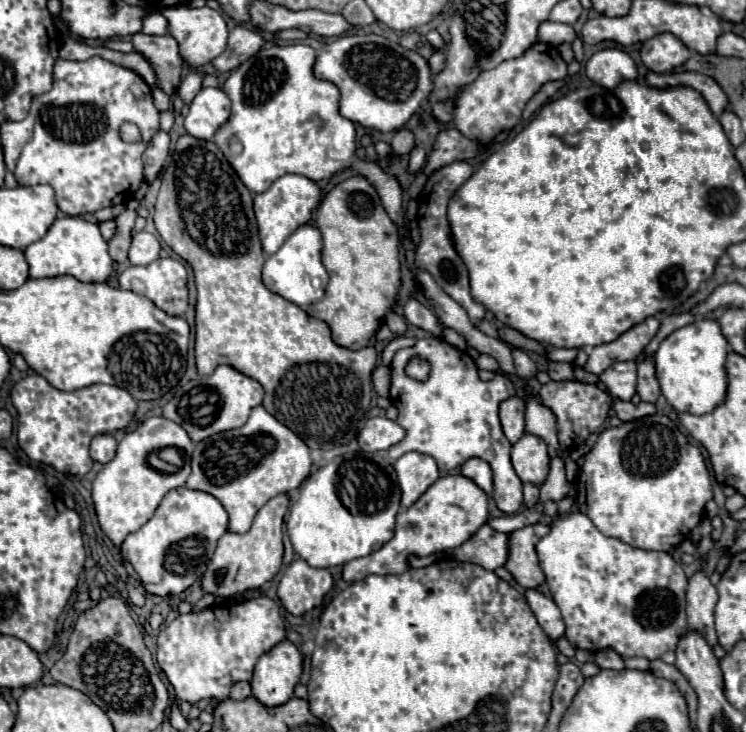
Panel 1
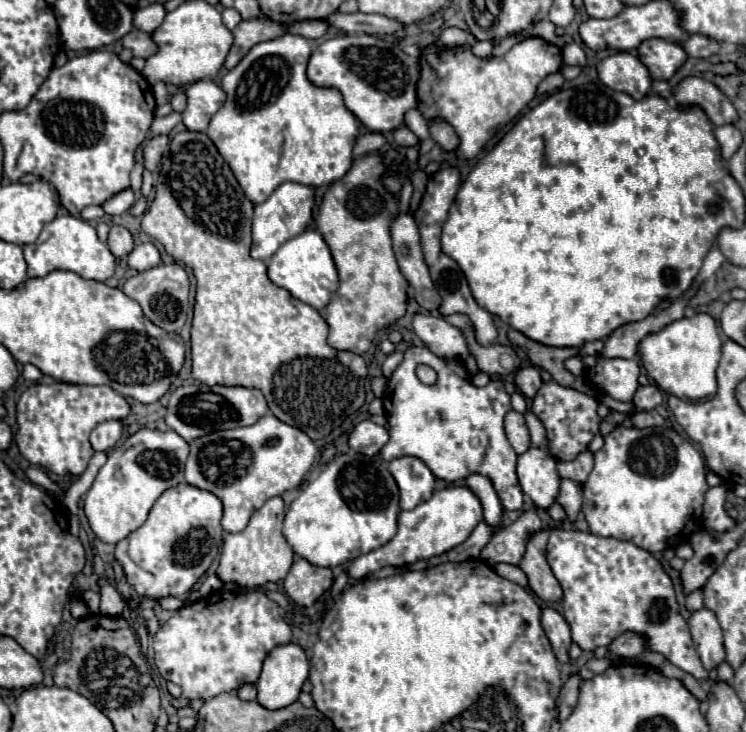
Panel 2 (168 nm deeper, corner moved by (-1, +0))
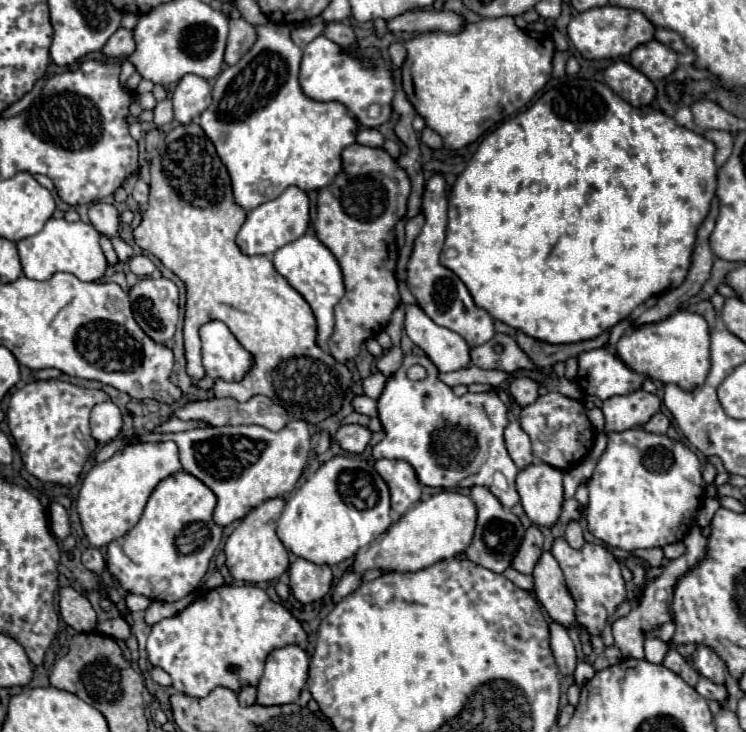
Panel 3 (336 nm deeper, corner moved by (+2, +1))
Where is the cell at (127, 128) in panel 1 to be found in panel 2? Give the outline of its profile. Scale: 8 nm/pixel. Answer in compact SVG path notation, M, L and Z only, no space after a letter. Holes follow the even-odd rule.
M166 135L155 136L155 139L149 141L143 154L144 167L150 171L155 171L160 165L161 158L169 145L169 139Z

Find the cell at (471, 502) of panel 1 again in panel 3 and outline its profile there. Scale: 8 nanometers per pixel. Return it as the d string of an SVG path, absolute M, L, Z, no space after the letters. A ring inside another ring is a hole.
M442 490L432 498L412 506L398 522L394 522L386 534L376 538L370 546L360 548L352 562L352 572L366 572L372 568L416 572L428 568L440 560L456 558L470 542L476 528L476 504L470 496L460 492Z

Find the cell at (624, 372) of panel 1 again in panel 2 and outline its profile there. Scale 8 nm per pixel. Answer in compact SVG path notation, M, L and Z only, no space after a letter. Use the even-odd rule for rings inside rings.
M597 357L591 369L593 383L617 401L631 401L639 383L639 363L635 359L607 359Z

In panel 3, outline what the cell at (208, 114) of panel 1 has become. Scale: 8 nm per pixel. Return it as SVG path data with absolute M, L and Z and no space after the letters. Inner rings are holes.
M188 74L178 82L172 102L174 118L180 124L190 124L212 104L212 88L204 78Z

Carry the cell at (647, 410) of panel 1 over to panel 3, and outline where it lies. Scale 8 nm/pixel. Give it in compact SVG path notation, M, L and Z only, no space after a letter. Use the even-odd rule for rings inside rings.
M658 412L658 414L654 414L654 416L642 426L642 430L646 430L646 432L654 432L654 434L666 434L668 426L670 426L668 416L662 414L662 412Z

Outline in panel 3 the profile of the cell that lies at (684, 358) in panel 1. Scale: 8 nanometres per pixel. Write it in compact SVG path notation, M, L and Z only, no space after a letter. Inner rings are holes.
M676 312L664 322L654 322L652 326L636 326L628 330L618 342L620 360L652 380L664 384L676 384L682 390L696 390L706 382L710 372L710 328L704 316L694 312Z

